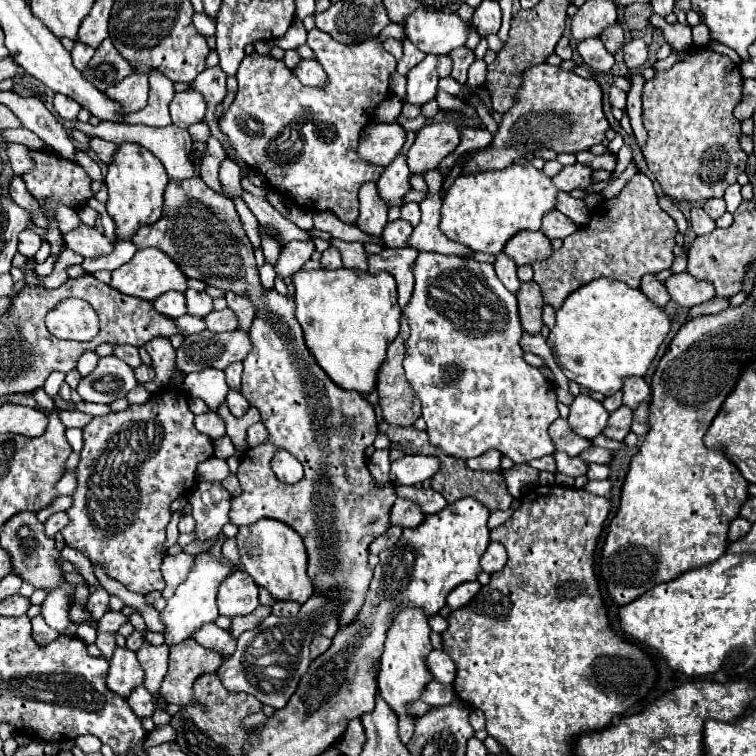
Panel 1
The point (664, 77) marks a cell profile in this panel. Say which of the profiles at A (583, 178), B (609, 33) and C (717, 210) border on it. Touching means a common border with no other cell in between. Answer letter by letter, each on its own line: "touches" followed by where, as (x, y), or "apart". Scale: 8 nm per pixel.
A: apart
B: apart
C: touches (713, 197)

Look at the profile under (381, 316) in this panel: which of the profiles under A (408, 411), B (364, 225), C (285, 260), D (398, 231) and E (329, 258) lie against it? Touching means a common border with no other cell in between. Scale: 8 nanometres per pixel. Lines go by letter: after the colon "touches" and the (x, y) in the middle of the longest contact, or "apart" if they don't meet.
A: touches (386, 352)
B: apart
C: touches (294, 272)
D: apart
E: touches (332, 269)

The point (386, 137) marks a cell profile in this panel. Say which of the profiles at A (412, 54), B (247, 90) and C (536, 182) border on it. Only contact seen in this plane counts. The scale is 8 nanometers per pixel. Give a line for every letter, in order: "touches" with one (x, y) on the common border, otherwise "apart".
A: apart
B: touches (358, 152)
C: apart

